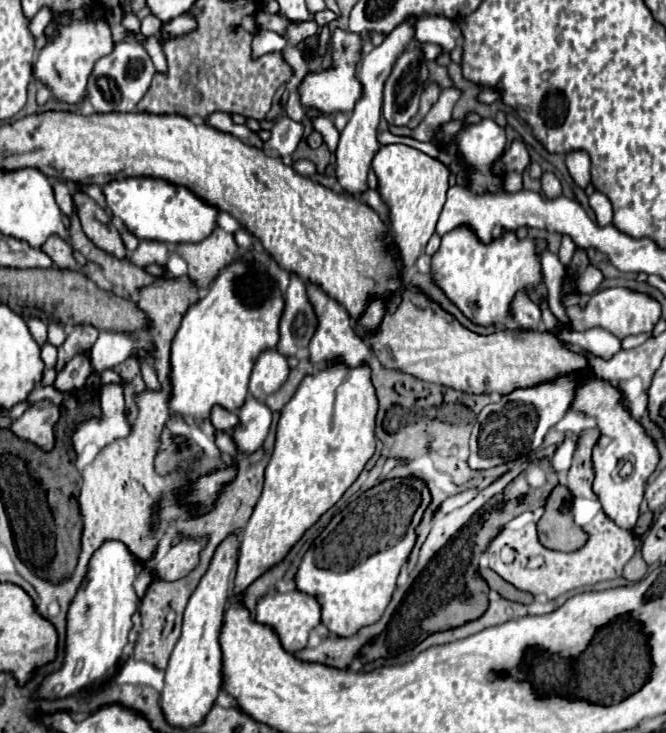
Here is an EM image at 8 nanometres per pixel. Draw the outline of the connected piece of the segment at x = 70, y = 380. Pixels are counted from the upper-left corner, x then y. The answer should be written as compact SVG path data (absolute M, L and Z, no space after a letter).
M75 354L63 368L61 372L57 374L57 380L55 380L55 386L61 390L61 392L71 392L75 388L83 388L87 376L91 372L91 362L85 354Z

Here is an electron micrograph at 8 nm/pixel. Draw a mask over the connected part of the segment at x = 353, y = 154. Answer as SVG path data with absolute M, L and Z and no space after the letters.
M409 18L407 22L399 24L381 46L373 48L369 54L365 54L361 68L359 68L359 80L363 84L363 96L357 102L355 110L351 112L351 118L345 126L345 130L341 132L341 140L337 146L337 164L335 164L335 176L339 186L353 194L353 196L361 196L363 192L367 192L367 172L371 168L371 160L375 156L375 152L379 150L379 140L377 140L377 126L381 120L381 110L383 110L383 86L385 80L395 64L395 60L399 58L399 52L403 52L403 48L413 40L413 18Z

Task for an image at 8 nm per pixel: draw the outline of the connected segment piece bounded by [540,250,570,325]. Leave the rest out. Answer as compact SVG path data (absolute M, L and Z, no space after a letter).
M549 251L540 254L540 261L545 284L548 291L548 302L552 313L564 324L570 325L565 309L559 303L559 294L566 276L566 267L560 262L558 255Z

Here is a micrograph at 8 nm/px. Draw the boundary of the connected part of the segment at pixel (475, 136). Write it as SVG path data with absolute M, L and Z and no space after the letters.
M481 120L479 124L467 126L455 136L463 160L471 166L471 190L473 192L495 192L501 184L501 176L489 174L489 166L505 150L505 130L495 120Z

